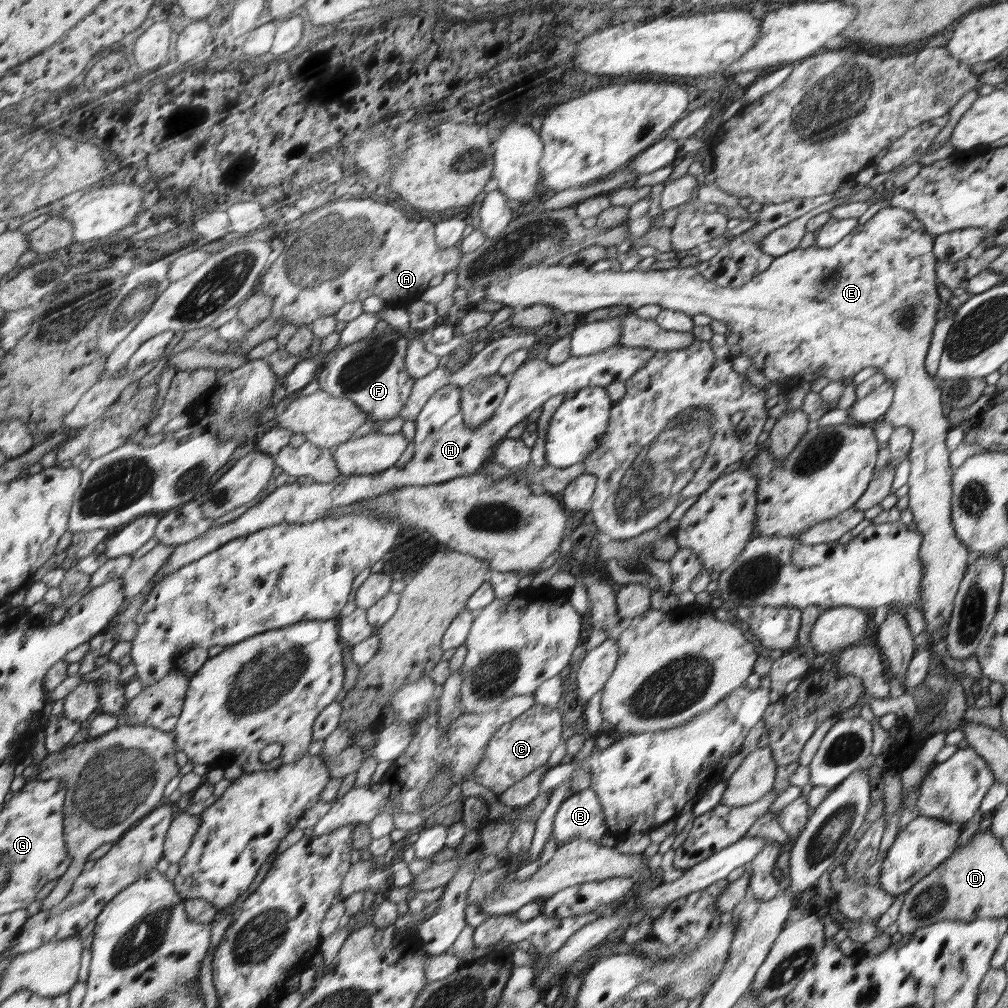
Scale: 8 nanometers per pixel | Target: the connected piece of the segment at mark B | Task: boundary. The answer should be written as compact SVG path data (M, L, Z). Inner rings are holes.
M592 788L571 794L560 804L551 838L556 840L558 848L574 839L588 839L600 842L608 832L603 808Z

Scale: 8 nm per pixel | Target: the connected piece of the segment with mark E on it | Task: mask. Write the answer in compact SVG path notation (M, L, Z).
M886 207L880 209L872 218L861 225L857 225L854 231L846 236L840 243L832 248L819 248L815 245L802 250L797 247L795 250L788 252L780 257L775 257L775 260L768 266L767 270L764 270L761 274L758 274L756 278L752 278L752 281L748 284L744 284L742 288L720 288L713 282L706 280L706 277L702 277L695 268L692 268L686 263L679 267L672 267L668 270L638 270L630 272L613 272L612 270L604 270L604 272L594 272L594 270L588 270L586 267L577 263L565 264L565 265L553 265L553 266L532 266L529 268L518 267L502 270L500 273L494 274L489 280L485 291L484 301L493 301L507 305L508 307L524 308L534 307L536 304L546 305L552 307L554 310L558 310L561 313L590 313L598 309L605 307L612 307L615 305L622 306L626 310L634 311L650 304L658 304L662 306L662 309L678 310L685 314L694 317L698 314L708 315L713 320L718 320L724 323L730 332L735 332L740 335L740 341L737 346L731 348L732 359L738 358L738 356L748 356L752 364L762 372L764 378L770 381L780 380L786 378L788 380L792 378L800 378L800 376L808 376L808 383L816 381L818 378L826 377L829 381L843 381L849 376L854 377L860 370L869 366L875 366L878 368L885 380L894 384L893 402L890 405L888 412L880 419L882 421L889 422L895 429L909 426L913 430L913 441L911 451L907 458L911 461L911 467L909 470L909 503L908 507L911 513L914 514L913 522L916 523L916 530L921 532L924 536L924 542L921 544L920 555L924 561L924 572L921 580L921 611L924 615L925 629L924 632L930 632L930 634L936 634L936 632L948 631L949 619L952 618L953 603L956 602L956 594L958 587L961 586L961 580L965 576L965 568L968 565L968 555L970 552L967 550L961 541L959 540L955 528L953 527L952 508L953 508L953 474L954 471L950 469L950 450L946 447L946 435L949 434L949 425L947 418L944 417L942 410L944 405L942 404L942 392L940 381L935 378L930 378L925 370L925 358L930 346L930 340L932 340L932 330L936 325L936 312L938 312L938 292L936 292L936 258L932 254L932 242L935 242L930 238L930 234L926 233L925 225L914 216L913 212L906 210L905 208L898 207Z

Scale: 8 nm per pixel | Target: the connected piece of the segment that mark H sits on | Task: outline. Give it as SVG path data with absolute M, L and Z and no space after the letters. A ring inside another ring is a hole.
M611 346L602 352L586 356L570 357L568 360L554 366L544 358L534 358L524 362L510 376L507 392L494 414L479 427L473 430L465 424L459 412L458 396L460 388L452 383L440 388L434 396L422 407L415 420L416 432L413 438L415 444L413 458L403 467L400 465L386 471L368 475L340 475L332 482L307 481L306 483L284 484L260 500L258 506L250 507L240 517L212 528L208 534L190 542L178 545L176 552L164 564L151 584L157 584L167 576L178 572L185 566L196 562L205 556L213 554L228 543L253 535L282 523L311 523L322 519L333 508L348 506L358 501L372 500L384 495L393 488L404 486L424 486L448 482L458 477L476 473L484 464L492 448L506 439L506 433L522 422L536 408L544 406L549 398L565 394L567 391L581 390L587 387L606 387L608 384L628 381L644 367L656 350L651 348L626 348Z

